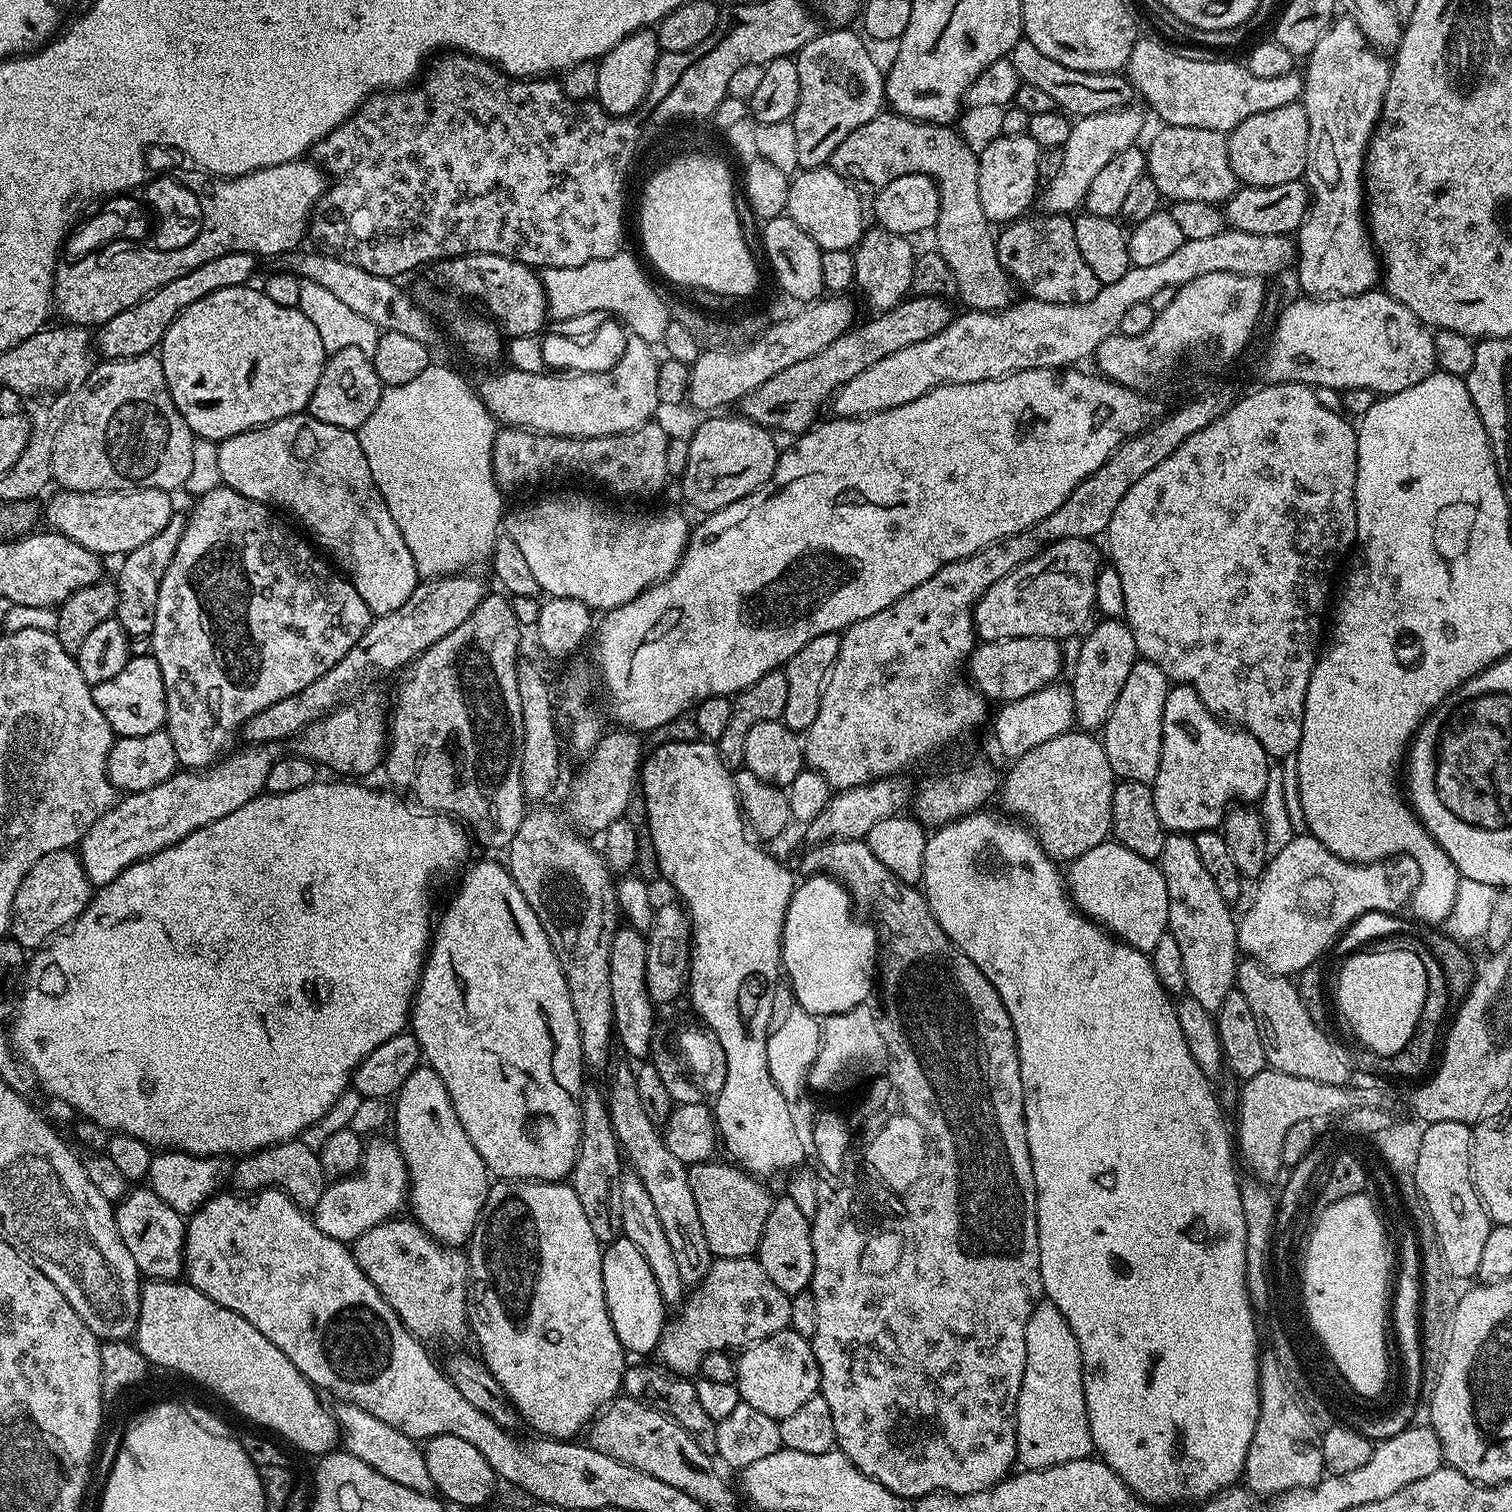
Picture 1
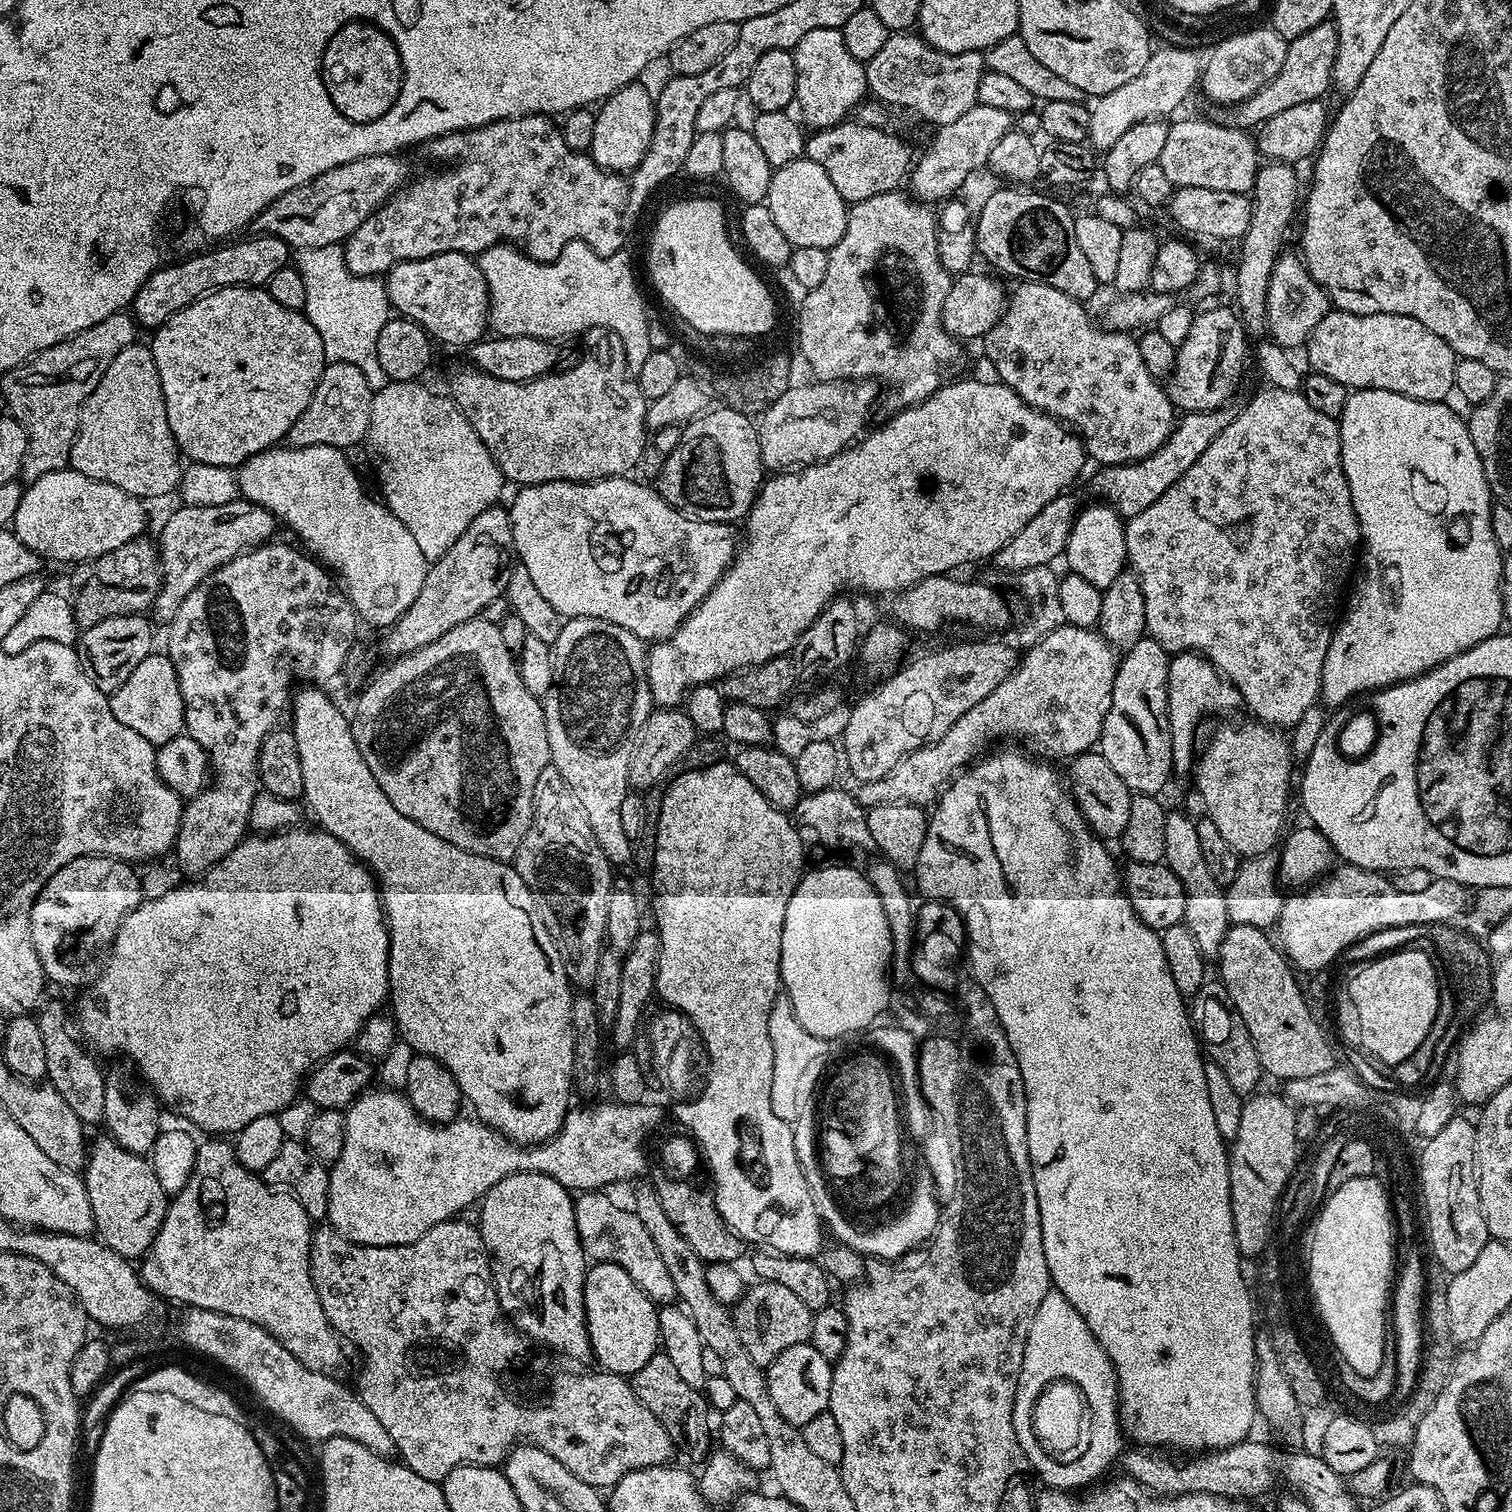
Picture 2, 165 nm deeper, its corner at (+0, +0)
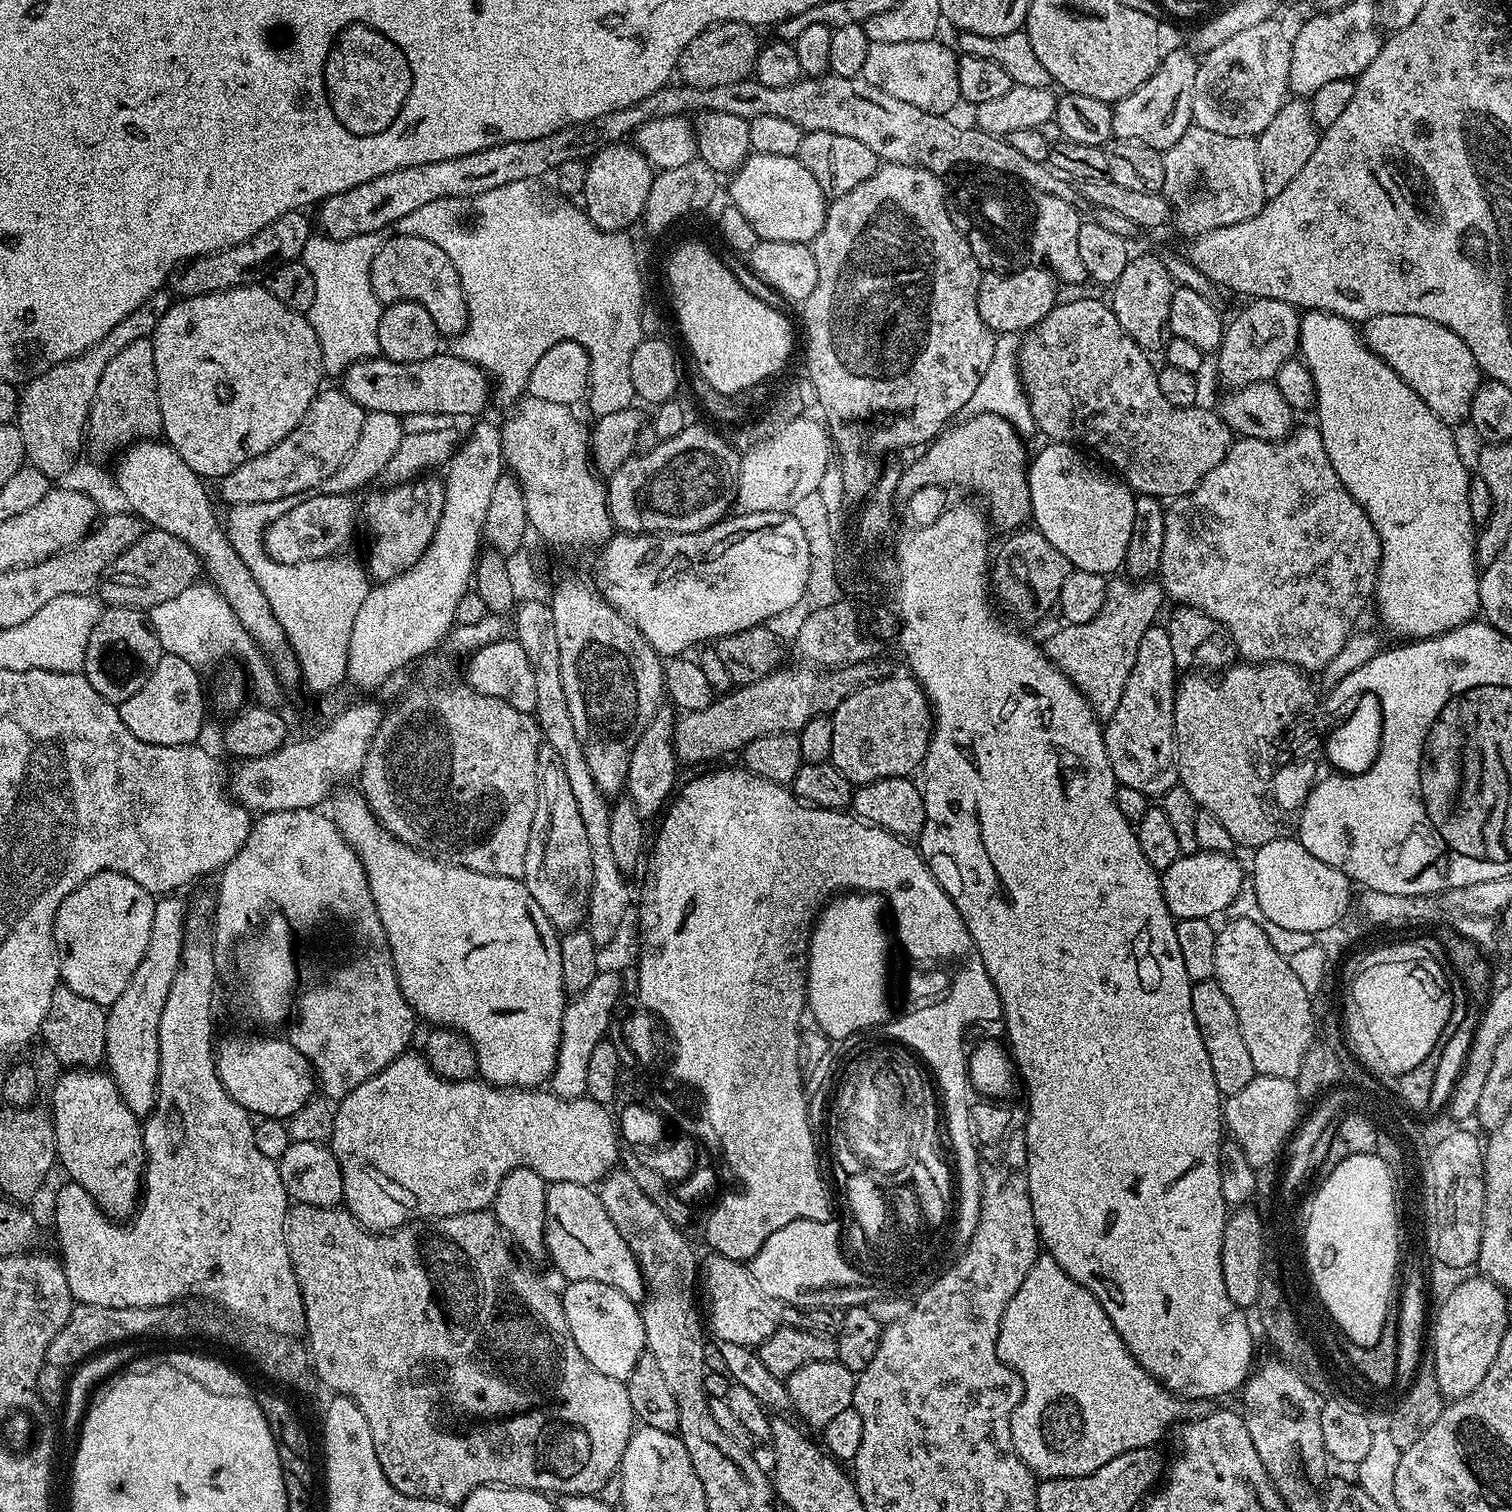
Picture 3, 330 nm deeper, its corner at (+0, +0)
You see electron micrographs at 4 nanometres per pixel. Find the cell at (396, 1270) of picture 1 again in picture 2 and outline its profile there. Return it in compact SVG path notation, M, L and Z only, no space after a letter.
M453 1218L426 1230L422 1238L409 1244L398 1246L366 1246L350 1242L342 1234L338 1234L330 1226L320 1226L312 1233L310 1246L310 1270L312 1281L318 1290L318 1298L322 1302L322 1310L326 1314L328 1324L336 1331L337 1336L343 1338L349 1345L360 1351L364 1361L360 1364L360 1377L354 1383L354 1391L360 1397L366 1410L382 1422L386 1434L396 1447L395 1455L399 1457L406 1467L414 1470L414 1474L422 1474L422 1478L442 1482L450 1470L463 1464L483 1464L485 1466L500 1466L508 1457L508 1453L523 1442L533 1444L546 1454L558 1458L574 1478L582 1478L591 1488L597 1490L611 1490L627 1472L653 1468L659 1464L668 1464L671 1461L674 1445L672 1439L666 1434L662 1422L642 1406L642 1402L634 1394L631 1383L625 1377L614 1372L595 1370L584 1372L579 1376L568 1368L559 1364L561 1361L547 1360L544 1356L532 1356L530 1341L527 1336L517 1332L515 1324L505 1316L496 1297L496 1285L492 1279L492 1266L490 1257L480 1237L480 1229L475 1223L467 1224L464 1218Z

